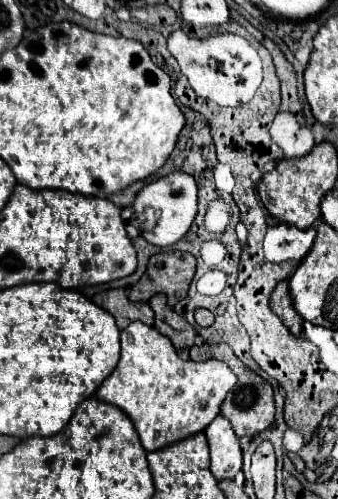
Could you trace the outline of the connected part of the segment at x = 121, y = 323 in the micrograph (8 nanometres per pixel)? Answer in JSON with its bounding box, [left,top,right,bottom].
[95,289,153,329]

